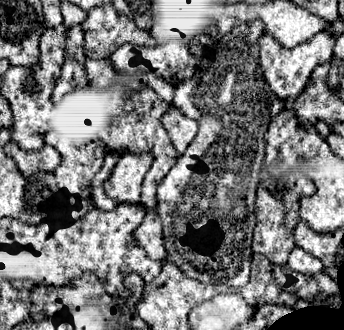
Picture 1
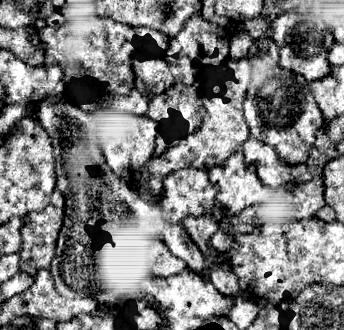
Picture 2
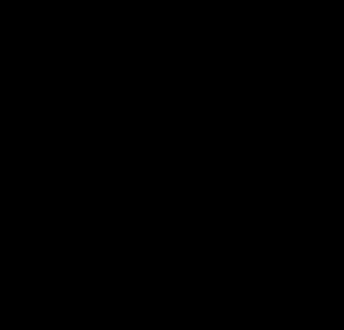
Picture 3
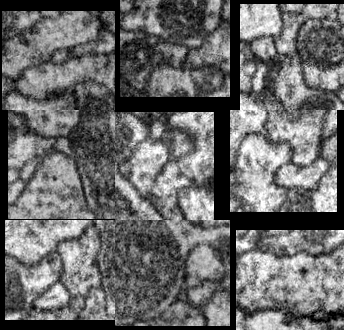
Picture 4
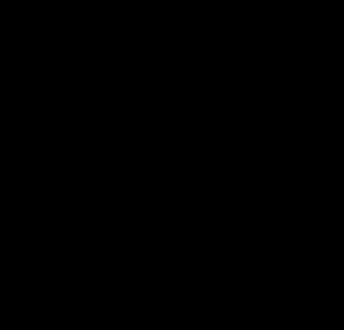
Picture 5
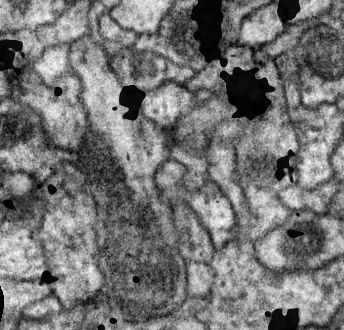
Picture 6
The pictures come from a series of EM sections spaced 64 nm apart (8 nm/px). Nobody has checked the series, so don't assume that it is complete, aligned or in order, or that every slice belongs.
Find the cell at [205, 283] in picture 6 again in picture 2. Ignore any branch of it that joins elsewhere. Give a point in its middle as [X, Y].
[158, 258]

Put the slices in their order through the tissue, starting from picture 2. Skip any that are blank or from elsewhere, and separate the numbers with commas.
2, 4, 1, 6

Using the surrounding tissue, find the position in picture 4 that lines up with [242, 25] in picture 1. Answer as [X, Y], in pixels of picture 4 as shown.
[91, 77]

